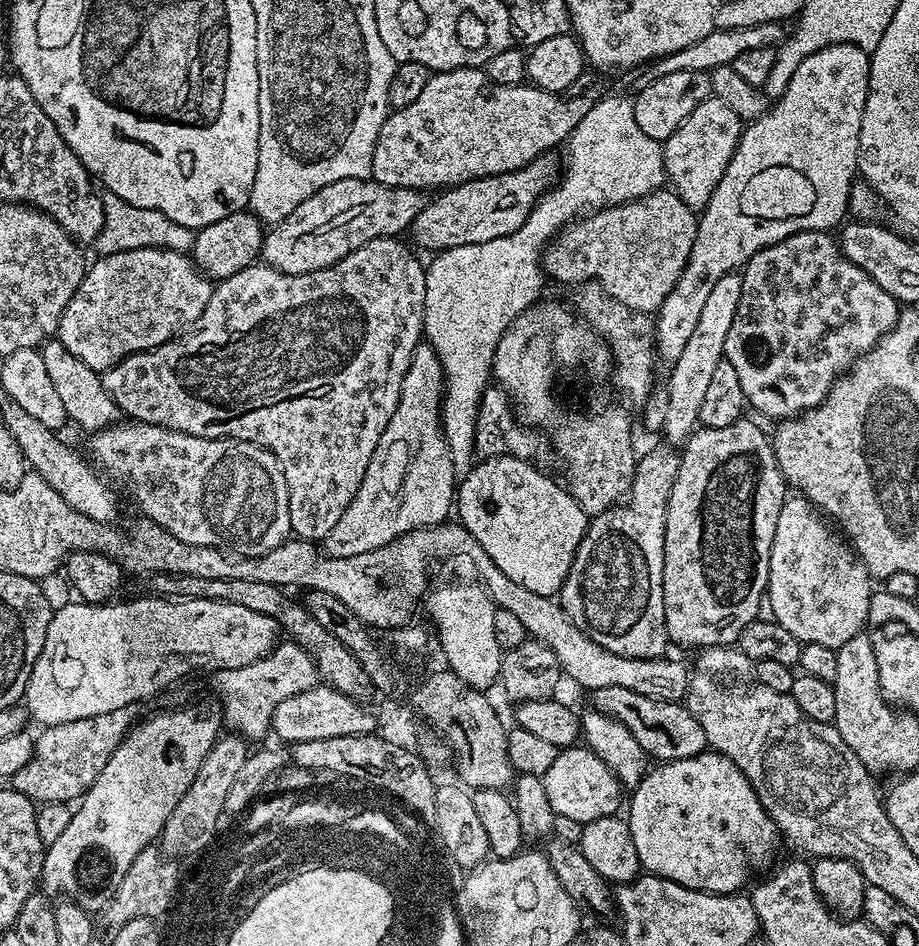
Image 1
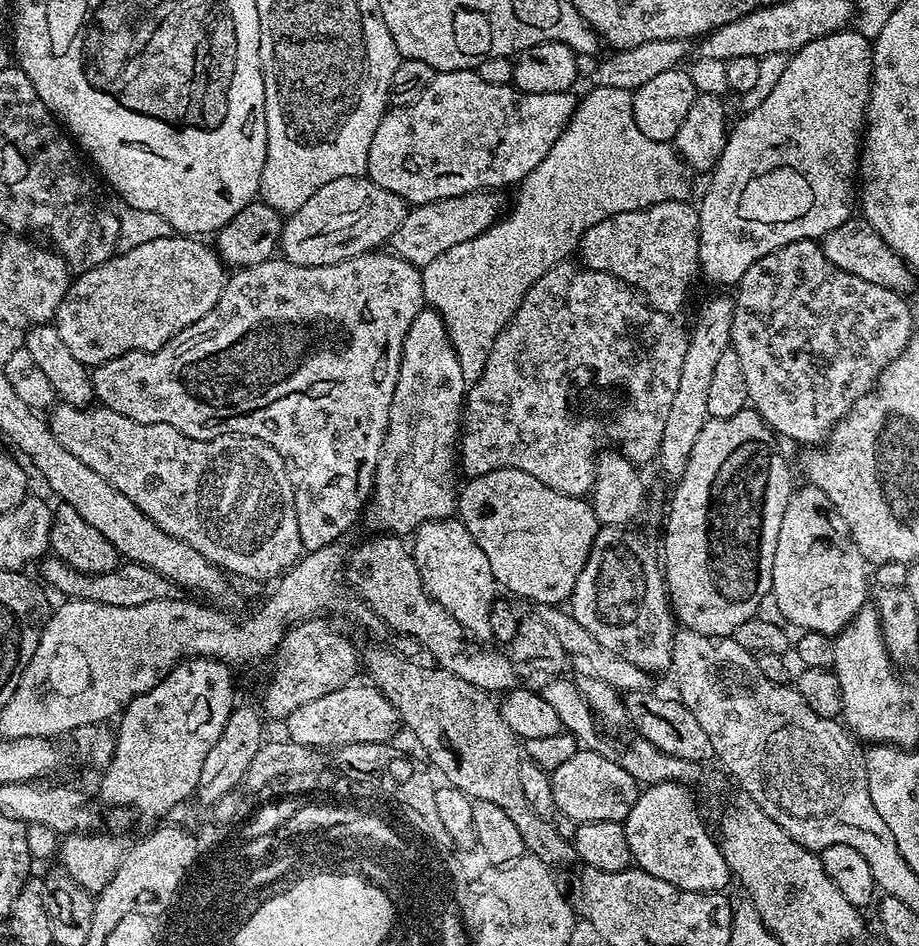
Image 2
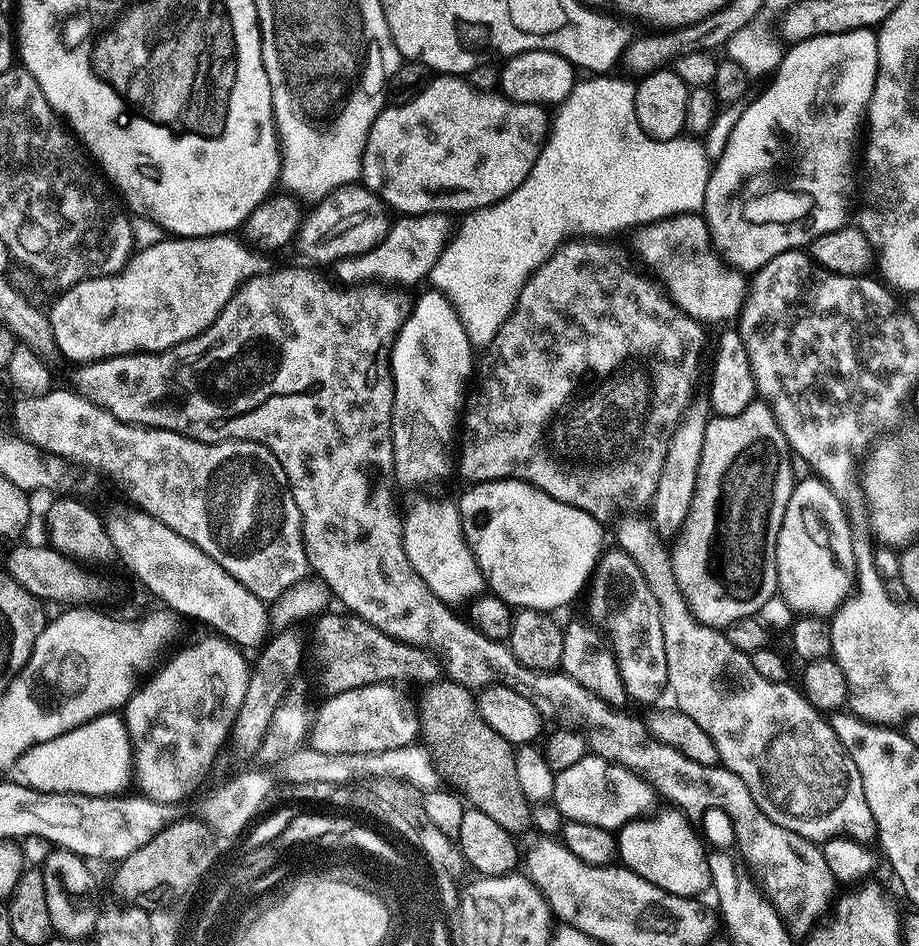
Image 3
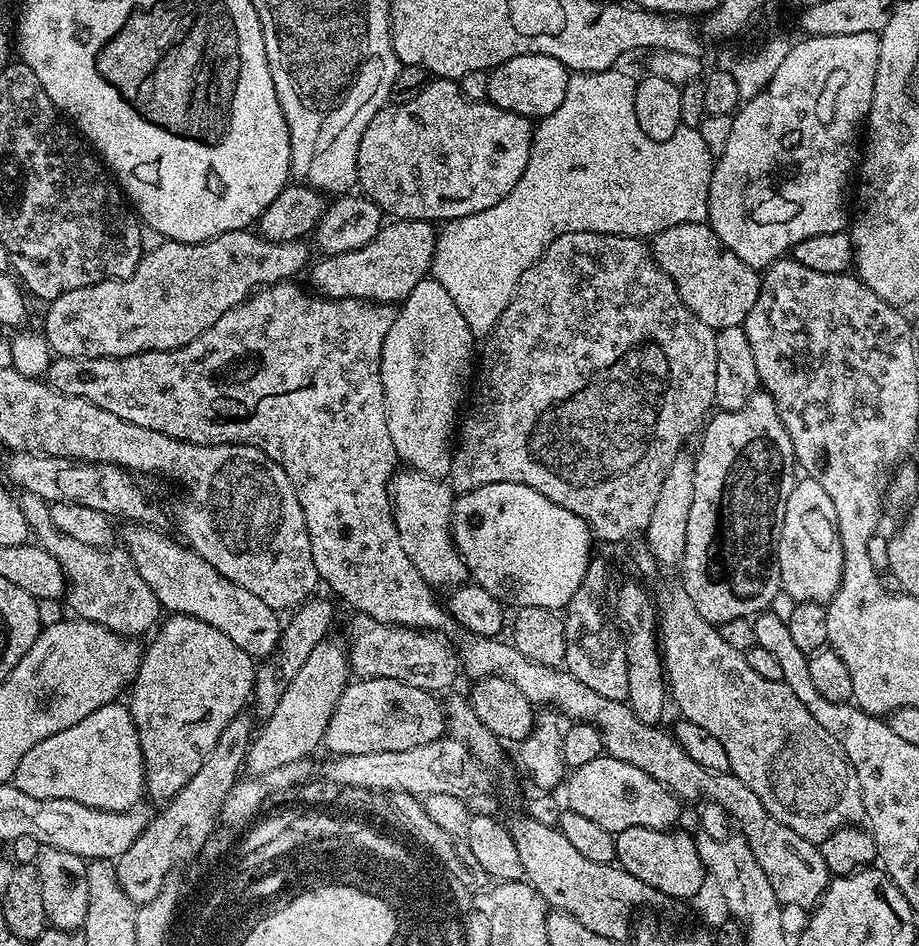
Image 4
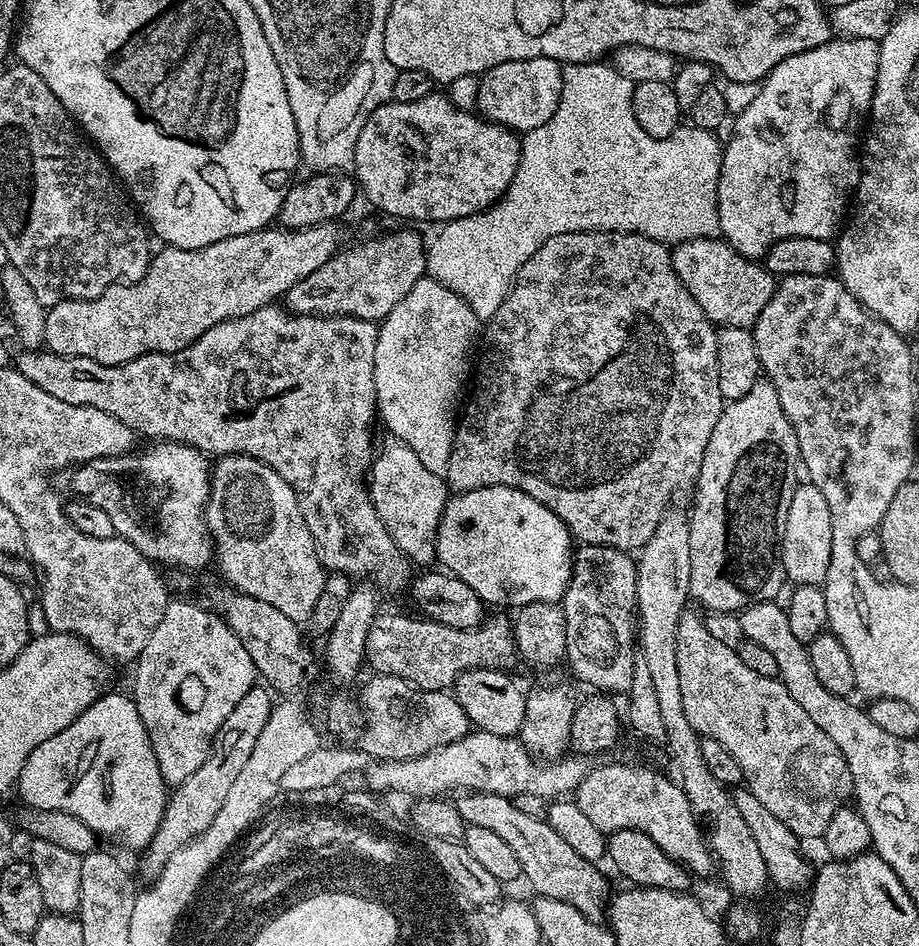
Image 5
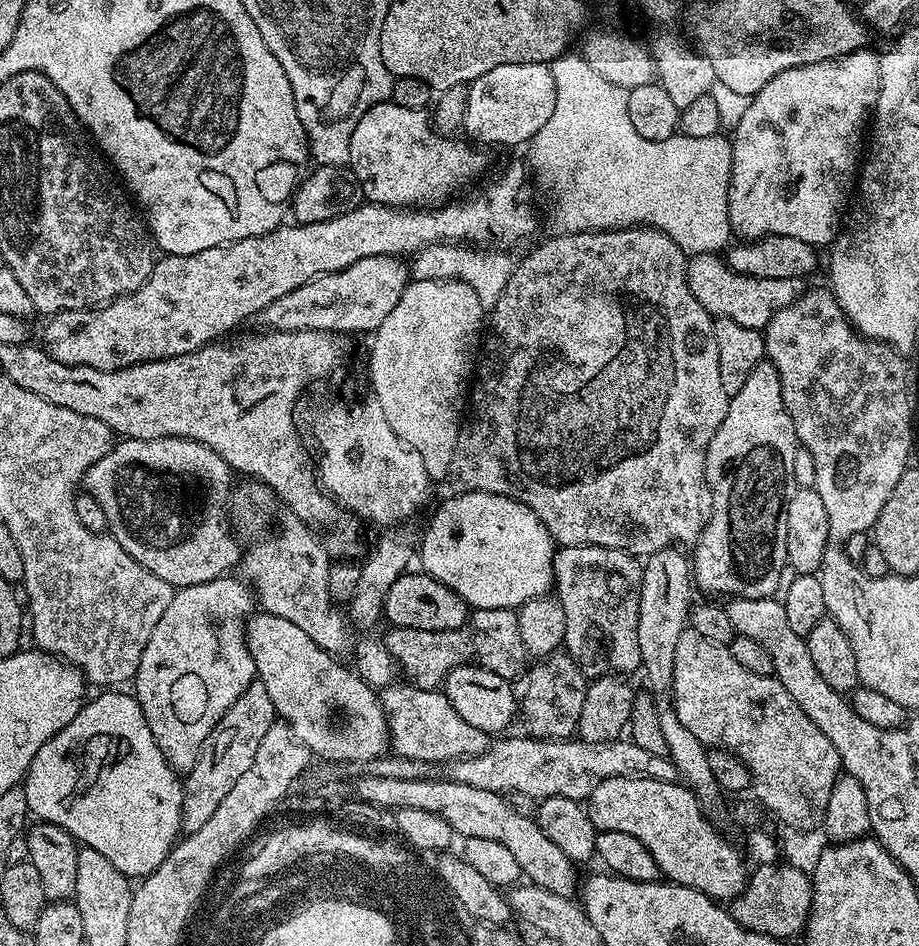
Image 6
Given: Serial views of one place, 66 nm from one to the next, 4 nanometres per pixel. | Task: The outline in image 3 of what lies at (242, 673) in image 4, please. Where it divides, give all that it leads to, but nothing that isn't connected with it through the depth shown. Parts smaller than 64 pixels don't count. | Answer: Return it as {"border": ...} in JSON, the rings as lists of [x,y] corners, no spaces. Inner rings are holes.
{"border":[[[214,634],[208,636],[206,640],[182,649],[177,656],[169,655],[141,683],[122,709],[122,719],[128,728],[128,738],[132,744],[131,775],[134,780],[136,776],[136,784],[140,787],[137,789],[143,795],[160,803],[187,801],[187,796],[207,778],[220,747],[229,743],[232,723],[238,709],[242,707],[242,698],[246,698],[249,657],[244,657],[247,655],[232,641]]]}

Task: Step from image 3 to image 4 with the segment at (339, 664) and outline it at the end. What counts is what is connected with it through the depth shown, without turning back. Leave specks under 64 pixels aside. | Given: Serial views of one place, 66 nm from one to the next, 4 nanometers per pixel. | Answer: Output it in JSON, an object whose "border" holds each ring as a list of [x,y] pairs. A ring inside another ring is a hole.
{"border":[[[363,614],[355,617],[352,624],[352,641],[347,641],[348,662],[353,677],[361,680],[394,678],[405,684],[420,688],[423,692],[440,694],[458,676],[458,656],[453,645],[444,641],[443,635],[435,632],[418,632],[383,624]]]}

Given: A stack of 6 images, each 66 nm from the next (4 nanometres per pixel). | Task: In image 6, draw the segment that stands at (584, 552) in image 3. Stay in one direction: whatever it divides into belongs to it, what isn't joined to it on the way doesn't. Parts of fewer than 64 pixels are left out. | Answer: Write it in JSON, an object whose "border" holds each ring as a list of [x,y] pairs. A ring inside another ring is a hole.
{"border":[[[461,492],[449,495],[449,497],[449,500],[433,514],[432,521],[429,522],[428,529],[424,532],[424,537],[418,540],[418,564],[420,560],[419,567],[423,571],[433,576],[438,582],[450,586],[450,590],[454,590],[454,594],[462,597],[468,604],[469,609],[472,610],[478,608],[511,608],[516,610],[528,600],[533,600],[539,596],[547,596],[553,591],[552,563],[556,557],[558,545],[553,540],[552,535],[546,530],[544,523],[538,518],[538,514],[534,514],[534,510],[530,510],[530,506],[526,506],[521,500],[515,500],[509,496],[490,494],[489,492]]]}

